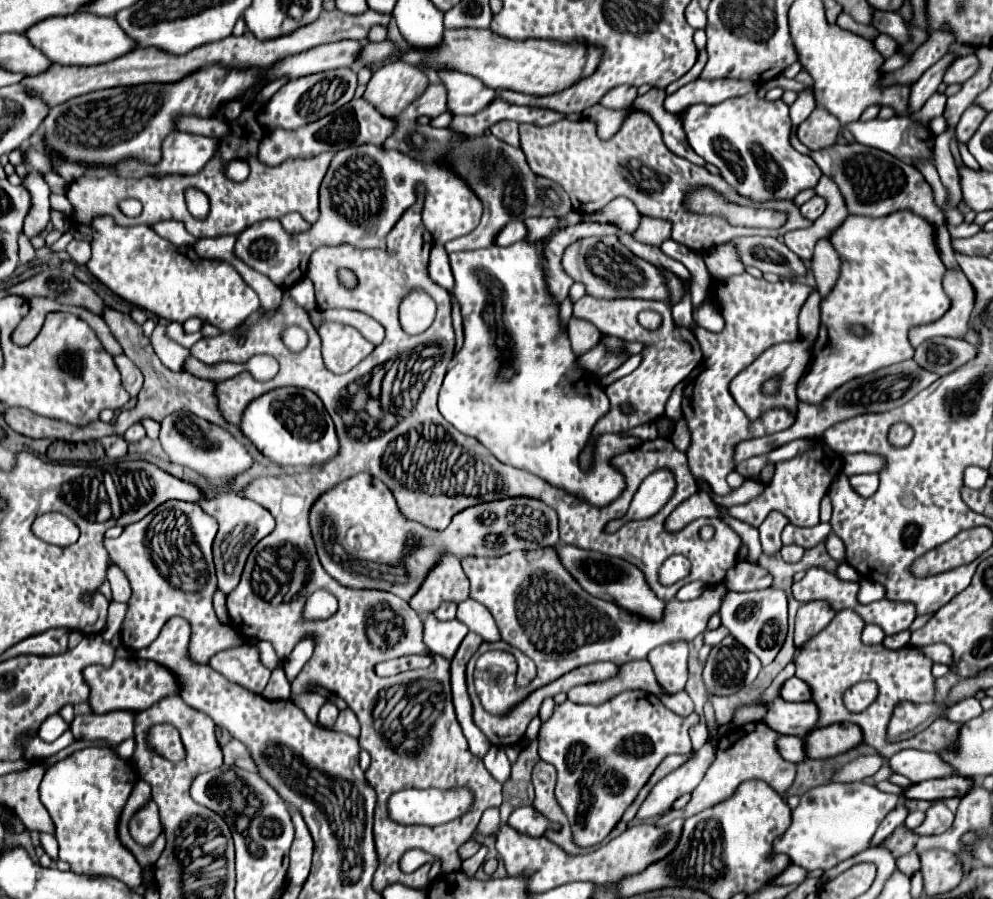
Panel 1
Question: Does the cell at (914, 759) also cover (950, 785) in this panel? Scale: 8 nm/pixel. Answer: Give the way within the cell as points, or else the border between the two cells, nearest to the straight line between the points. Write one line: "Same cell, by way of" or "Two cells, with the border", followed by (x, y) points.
Two cells, with the border (912, 783), (918, 784), (919, 782), (924, 782), (925, 780), (944, 778), (945, 776), (950, 776), (954, 774)

